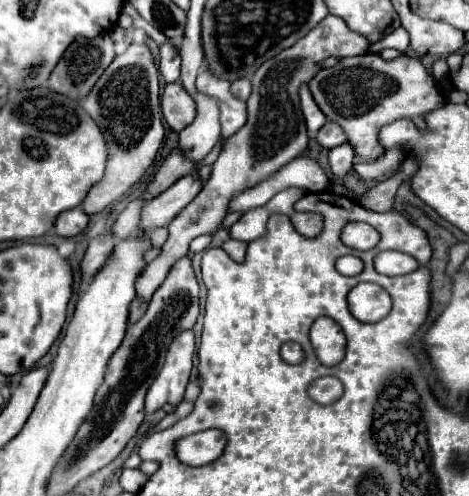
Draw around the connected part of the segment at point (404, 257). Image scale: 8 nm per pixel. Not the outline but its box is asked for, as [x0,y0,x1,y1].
[375,251,417,277]

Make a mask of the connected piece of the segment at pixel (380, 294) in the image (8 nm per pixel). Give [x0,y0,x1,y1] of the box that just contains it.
[349,283,391,323]

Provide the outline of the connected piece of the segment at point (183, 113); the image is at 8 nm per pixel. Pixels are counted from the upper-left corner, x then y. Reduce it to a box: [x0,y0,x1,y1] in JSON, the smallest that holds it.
[161,81,197,133]

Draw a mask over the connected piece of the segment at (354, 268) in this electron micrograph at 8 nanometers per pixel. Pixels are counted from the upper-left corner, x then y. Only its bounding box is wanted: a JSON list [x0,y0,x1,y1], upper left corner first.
[337,261,363,275]

